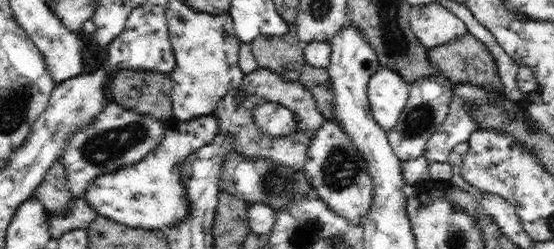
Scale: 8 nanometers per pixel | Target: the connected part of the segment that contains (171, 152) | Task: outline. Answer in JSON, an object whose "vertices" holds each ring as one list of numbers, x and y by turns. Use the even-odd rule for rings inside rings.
{"vertices":[[213,114,180,121,170,118,163,121,160,145,155,146,138,163,100,175,86,189,83,199,98,216,104,216,134,229,160,229,178,225,188,219,190,202,182,182,183,163,198,149,208,145,220,132,220,122]]}

